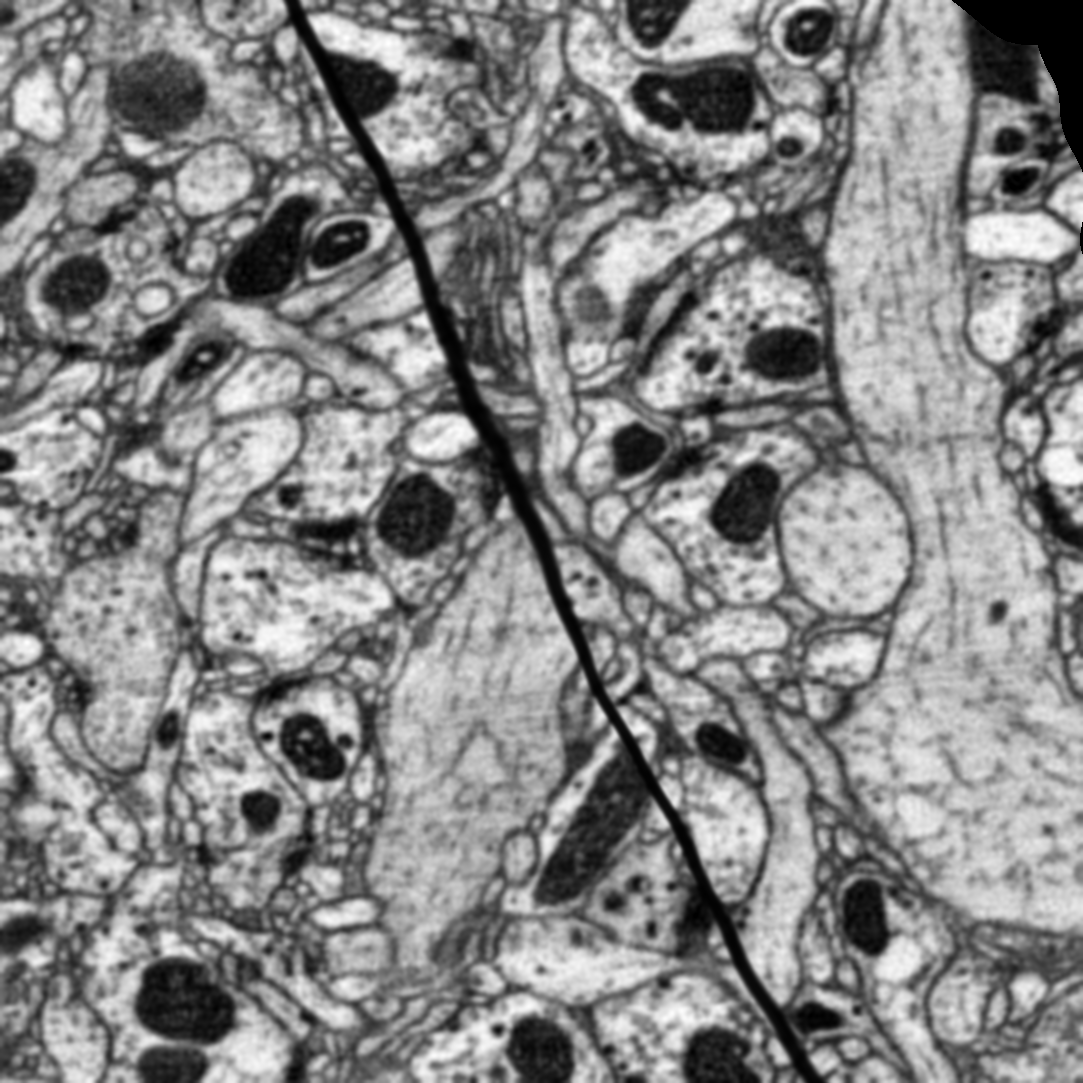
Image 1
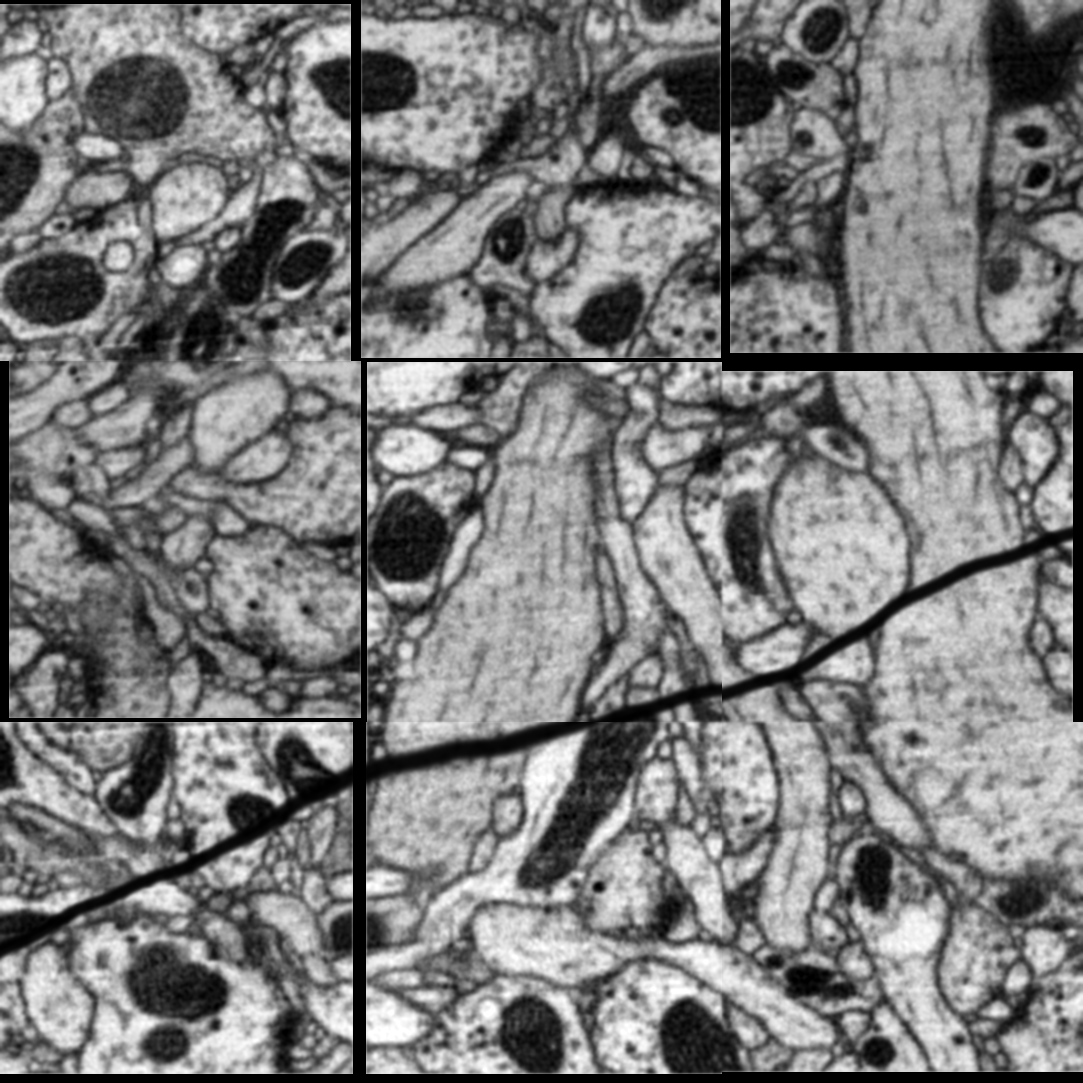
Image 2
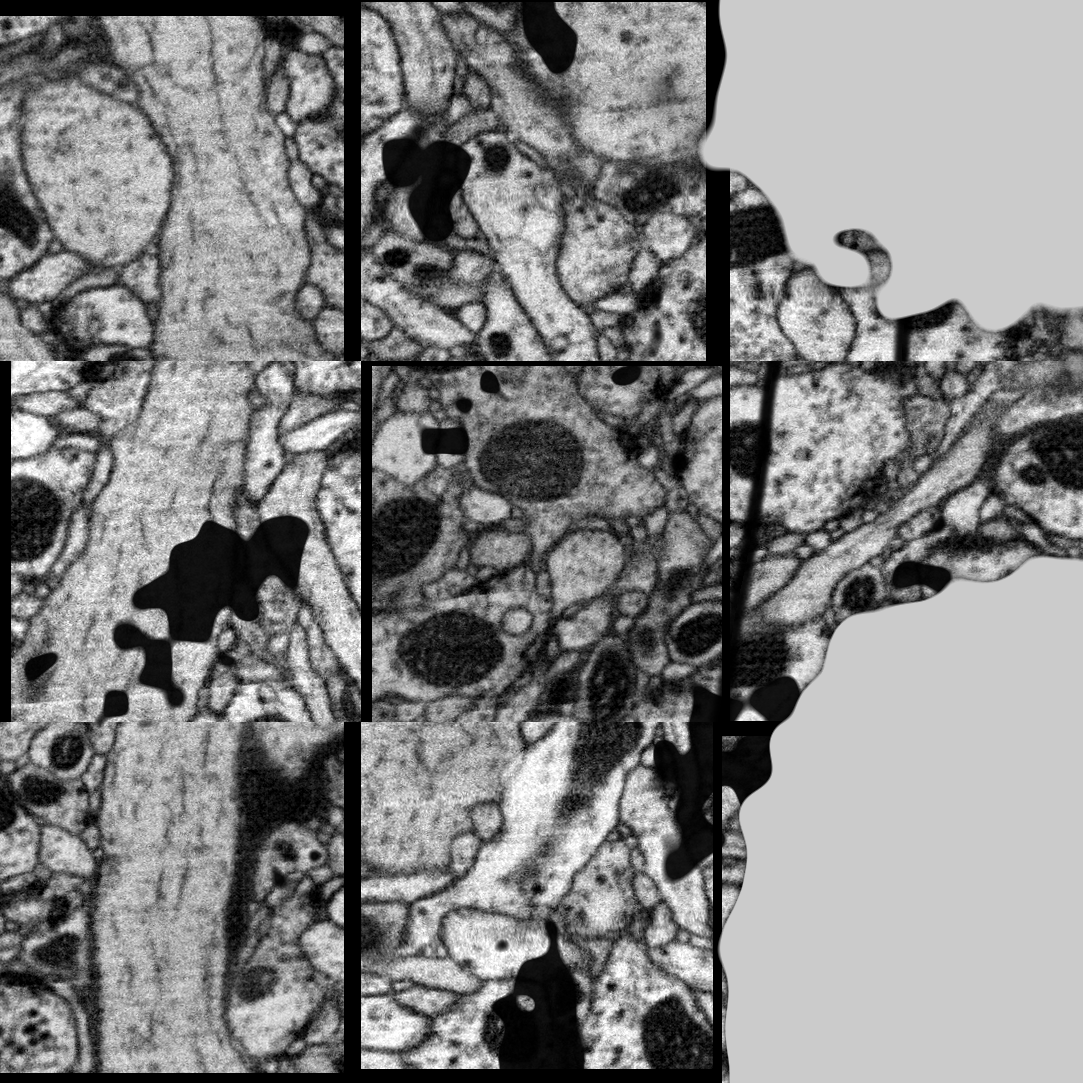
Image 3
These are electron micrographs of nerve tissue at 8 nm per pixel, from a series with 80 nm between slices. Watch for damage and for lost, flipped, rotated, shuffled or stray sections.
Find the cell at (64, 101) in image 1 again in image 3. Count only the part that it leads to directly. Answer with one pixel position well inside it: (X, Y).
(406, 446)

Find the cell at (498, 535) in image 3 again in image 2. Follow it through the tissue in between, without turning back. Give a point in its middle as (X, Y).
(100, 191)

